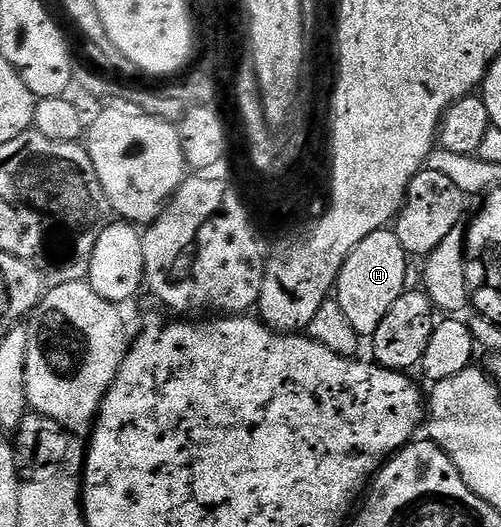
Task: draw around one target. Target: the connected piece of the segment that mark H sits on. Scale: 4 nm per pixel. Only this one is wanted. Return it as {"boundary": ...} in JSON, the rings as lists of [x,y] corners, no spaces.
{"boundary":[[[388,228],[366,236],[366,240],[350,252],[336,278],[334,301],[342,308],[346,320],[350,320],[350,328],[354,328],[356,334],[370,336],[375,332],[394,300],[404,294],[409,285],[408,262],[410,255],[402,248],[395,232]]]}

